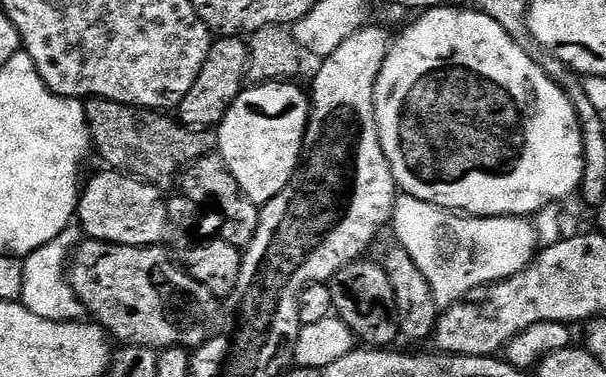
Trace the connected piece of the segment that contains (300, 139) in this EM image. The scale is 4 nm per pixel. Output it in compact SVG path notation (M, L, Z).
M293 81L258 84L242 90L221 120L216 128L216 150L249 202L268 205L297 171L305 145L305 128L309 126L311 99Z

